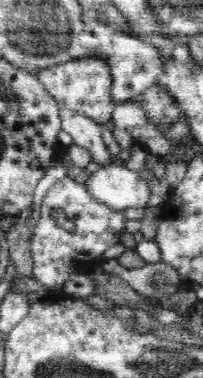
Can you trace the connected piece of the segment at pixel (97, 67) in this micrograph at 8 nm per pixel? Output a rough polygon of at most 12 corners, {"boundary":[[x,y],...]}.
{"boundary":[[106,59],[35,73],[59,108],[104,127],[116,107]]}

